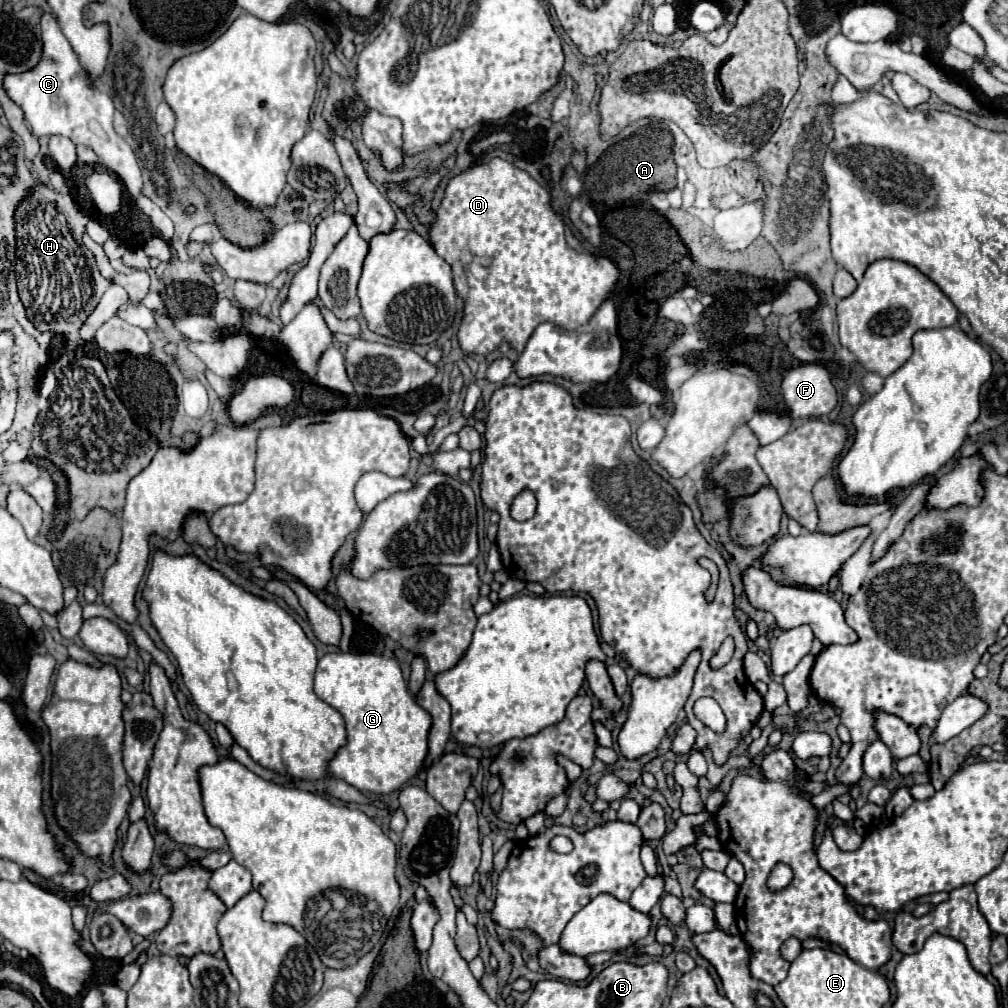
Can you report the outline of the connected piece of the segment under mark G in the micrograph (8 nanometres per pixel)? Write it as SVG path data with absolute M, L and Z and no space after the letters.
M328 653L318 661L314 691L346 721L348 745L330 763L334 777L376 795L398 791L410 779L426 779L432 717L408 691L394 659L374 653Z

